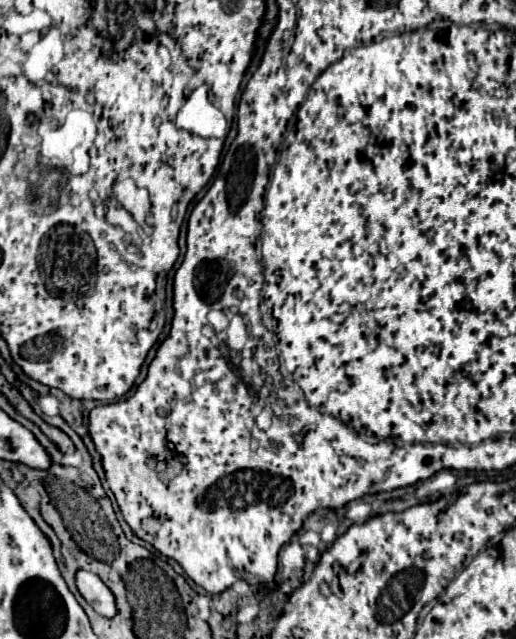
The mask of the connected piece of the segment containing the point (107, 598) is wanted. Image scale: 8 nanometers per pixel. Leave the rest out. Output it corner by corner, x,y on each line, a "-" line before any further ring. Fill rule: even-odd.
78,571
76,583
84,599
94,607
96,613
112,619
116,615
116,599
114,593
102,583
102,579
90,571

